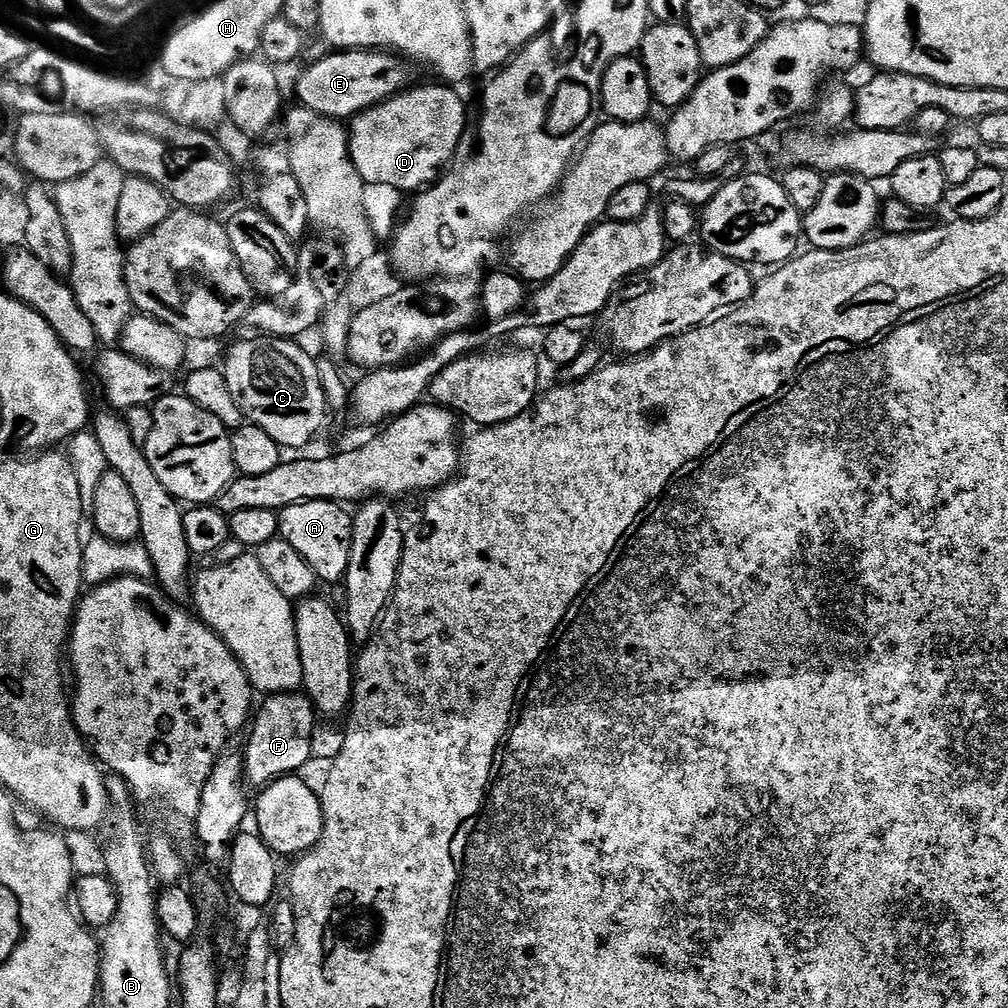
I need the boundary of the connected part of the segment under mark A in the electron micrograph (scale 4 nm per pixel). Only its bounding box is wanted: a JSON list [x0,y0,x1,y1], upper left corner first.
[278,500,353,585]

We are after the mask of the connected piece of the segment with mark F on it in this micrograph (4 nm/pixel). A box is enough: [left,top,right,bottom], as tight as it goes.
[243,693,318,790]

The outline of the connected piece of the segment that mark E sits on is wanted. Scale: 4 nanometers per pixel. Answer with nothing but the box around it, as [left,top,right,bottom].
[296,50,413,122]

